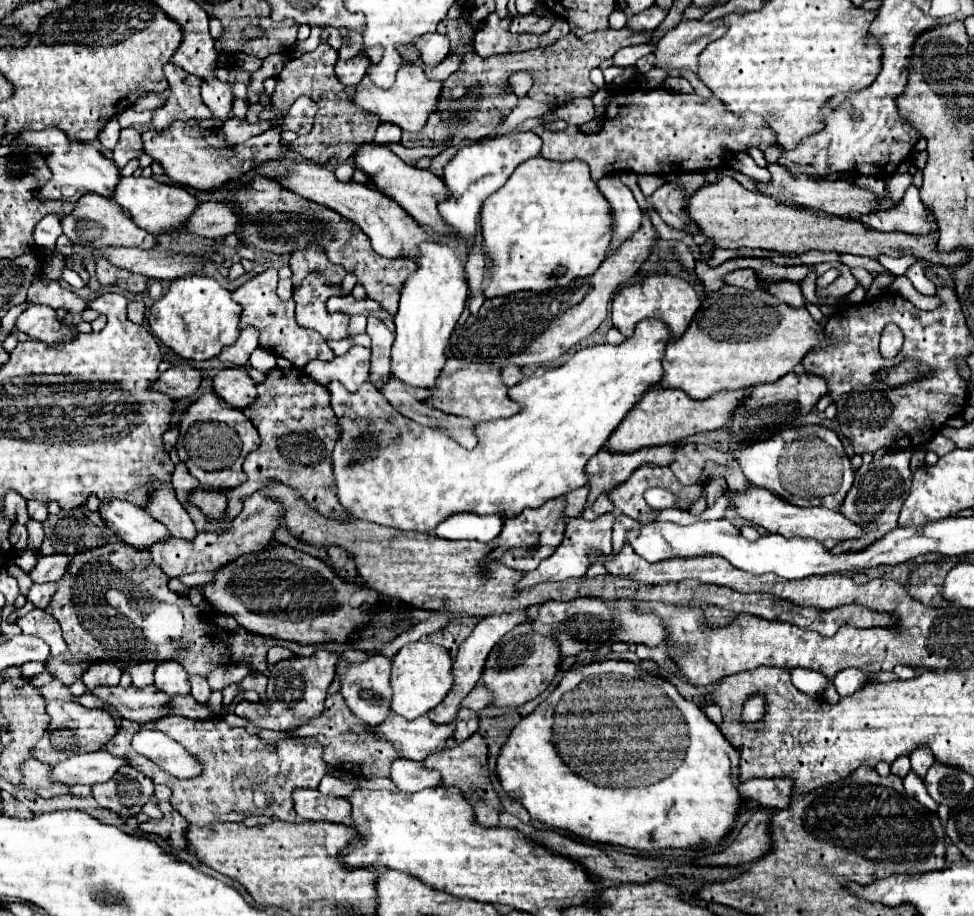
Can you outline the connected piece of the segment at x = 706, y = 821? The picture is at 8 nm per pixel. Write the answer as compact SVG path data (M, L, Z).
M667 682L667 694L675 698L683 718L687 718L687 726L691 726L685 758L669 778L627 790L597 786L563 762L553 742L553 716L559 694L563 690L555 688L533 714L513 728L497 758L497 776L503 790L517 798L535 820L599 844L619 844L641 852L701 844L715 846L733 830L737 812L743 806L743 796L739 794L739 750L729 744L695 702L679 696L673 684Z

